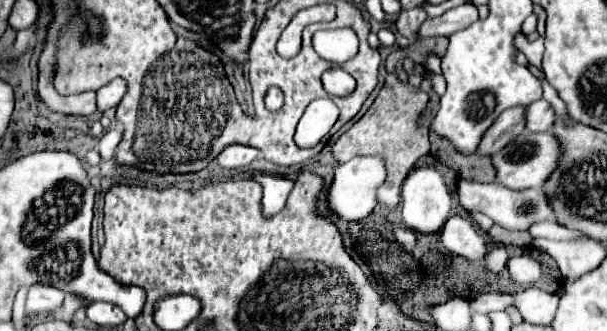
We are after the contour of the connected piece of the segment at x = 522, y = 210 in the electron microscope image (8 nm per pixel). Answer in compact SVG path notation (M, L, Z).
M458 180L456 184L456 196L460 206L466 212L482 212L490 216L498 226L508 228L508 230L528 230L532 222L552 218L552 210L544 198L542 192L538 190L510 190L504 188L502 184L480 184L480 182L468 182L468 180Z

